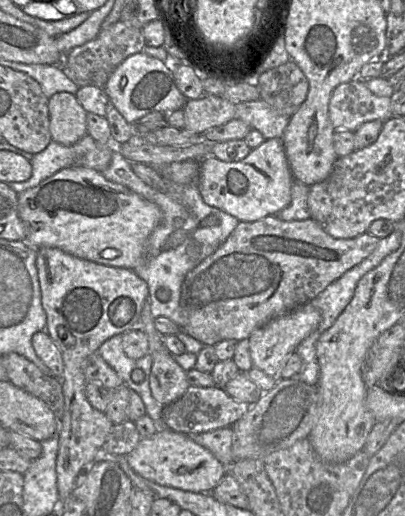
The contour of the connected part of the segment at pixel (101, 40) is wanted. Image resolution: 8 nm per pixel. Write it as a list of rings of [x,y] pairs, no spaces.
[[[120,20],[108,28],[101,28],[95,38],[73,48],[64,55],[64,74],[78,87],[96,86],[104,88],[109,76],[122,61],[130,55],[142,51],[145,40],[141,29]]]

